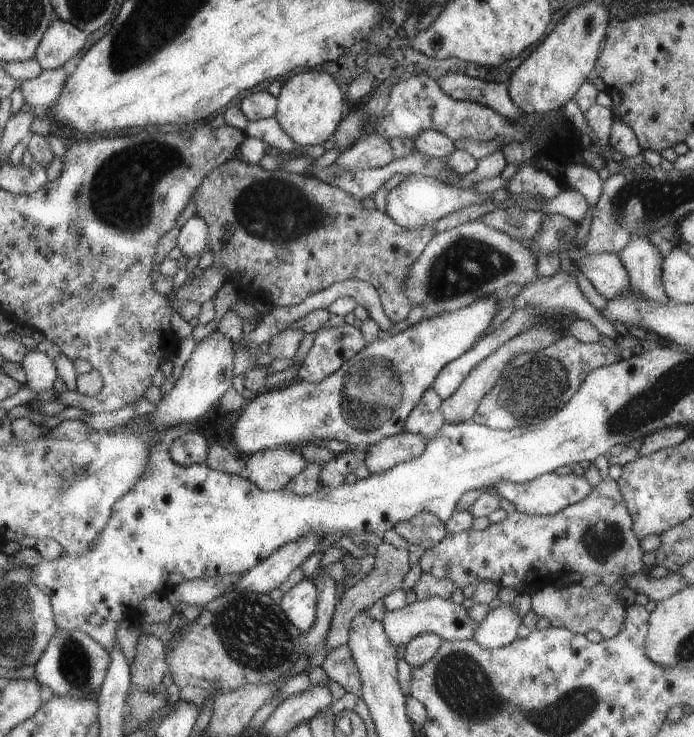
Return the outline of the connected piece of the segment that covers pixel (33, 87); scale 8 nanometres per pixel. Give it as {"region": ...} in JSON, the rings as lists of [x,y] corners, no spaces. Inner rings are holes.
{"region":[[[63,66],[42,71],[36,78],[22,84],[25,102],[34,107],[52,107],[58,101],[68,77]]]}

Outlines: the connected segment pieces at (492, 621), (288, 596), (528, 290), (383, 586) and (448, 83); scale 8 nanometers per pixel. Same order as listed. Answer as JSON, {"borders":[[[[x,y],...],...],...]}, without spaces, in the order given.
{"borders":[[[[500,605],[483,619],[472,639],[484,648],[497,649],[518,638],[518,627],[521,624],[522,617],[518,615],[514,605]]],[[[304,577],[284,593],[280,605],[291,623],[306,634],[314,624],[317,611],[316,585]]],[[[560,270],[549,277],[540,277],[532,284],[525,286],[516,297],[512,296],[506,288],[498,289],[493,297],[499,300],[499,311],[506,307],[512,307],[513,312],[516,309],[523,309],[528,305],[535,307],[544,307],[545,309],[567,309],[576,313],[580,319],[588,319],[601,332],[604,339],[610,344],[615,340],[616,336],[620,335],[616,328],[598,309],[596,309],[586,298],[582,295],[576,276],[570,270]]],[[[388,543],[379,544],[375,552],[375,563],[371,571],[356,584],[348,587],[345,593],[338,599],[335,611],[325,636],[326,644],[329,649],[340,645],[346,645],[350,638],[349,632],[354,617],[364,609],[369,609],[377,600],[383,599],[387,594],[400,589],[402,581],[406,574],[410,572],[410,560],[408,559],[408,550],[399,549]]],[[[448,72],[438,79],[443,91],[454,100],[469,100],[492,107],[502,116],[513,121],[524,113],[512,102],[504,83],[483,81],[463,73]]]]}

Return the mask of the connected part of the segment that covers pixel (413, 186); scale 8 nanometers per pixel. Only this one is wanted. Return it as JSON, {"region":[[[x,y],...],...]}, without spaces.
{"region":[[[411,174],[405,176],[400,184],[390,191],[385,210],[400,226],[414,230],[424,225],[430,225],[465,206],[484,202],[489,196],[491,195],[478,196],[473,188],[461,189],[443,183],[434,177]]]}

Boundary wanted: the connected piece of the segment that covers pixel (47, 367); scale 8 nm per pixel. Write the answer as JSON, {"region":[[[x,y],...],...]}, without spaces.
{"region":[[[32,349],[22,362],[28,376],[26,385],[36,394],[52,390],[56,379],[54,359],[41,350]]]}

